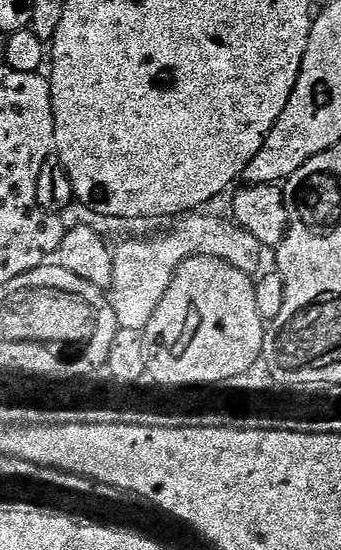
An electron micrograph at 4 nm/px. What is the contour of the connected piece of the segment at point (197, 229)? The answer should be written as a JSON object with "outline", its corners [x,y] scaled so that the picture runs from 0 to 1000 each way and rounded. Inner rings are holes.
{"outline":[[[560,385],[525,395],[501,409],[513,409],[501,418],[487,418],[455,433],[384,431],[378,436],[349,438],[346,447],[331,449],[328,516],[317,540],[340,567],[346,591],[361,602],[425,602],[434,582],[446,582],[446,567],[457,567],[457,553],[481,545],[493,516],[504,516],[510,496],[528,487],[528,480],[540,480],[545,469],[622,465],[736,502],[754,500],[771,489],[765,484],[774,449],[762,436],[751,436],[751,429],[739,429],[739,422],[727,422],[683,400],[660,404],[628,389],[604,387],[616,385]]]}

